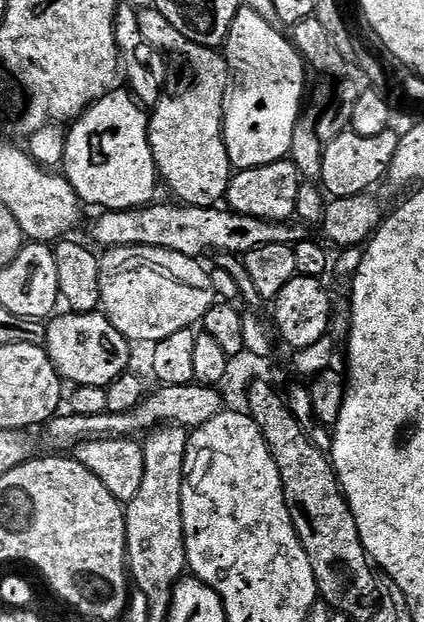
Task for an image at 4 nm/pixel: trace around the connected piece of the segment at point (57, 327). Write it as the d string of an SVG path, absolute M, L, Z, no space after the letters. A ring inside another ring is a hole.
M66 312L63 318L57 318L55 317L46 326L44 349L53 360L59 378L67 383L74 382L75 387L100 386L105 388L131 369L131 343L113 327L104 313Z

